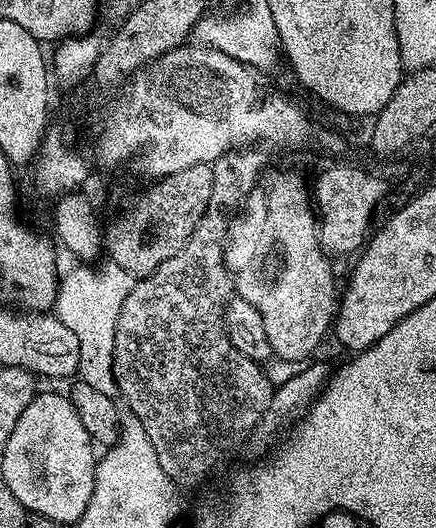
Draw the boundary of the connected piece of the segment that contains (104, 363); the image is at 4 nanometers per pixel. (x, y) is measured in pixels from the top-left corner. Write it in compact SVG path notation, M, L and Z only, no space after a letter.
M105 260L101 269L96 267L76 267L60 278L60 287L56 291L54 315L78 338L80 352L79 380L90 383L90 387L98 387L98 391L115 394L116 380L112 364L114 363L114 331L116 320L122 311L122 303L126 295L130 295L134 278L118 263Z

